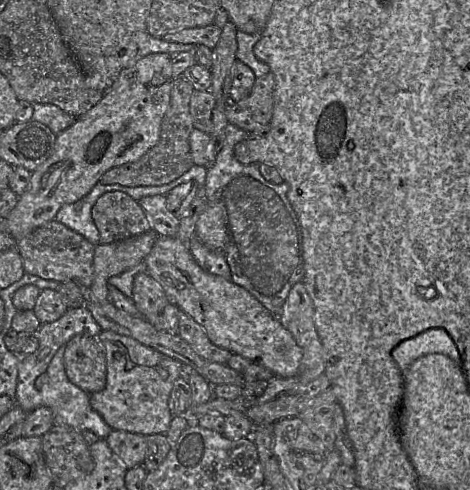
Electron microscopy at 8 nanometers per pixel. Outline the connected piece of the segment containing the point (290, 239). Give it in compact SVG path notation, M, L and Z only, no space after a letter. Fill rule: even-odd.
M228 123L224 132L224 144L214 163L207 169L202 187L208 206L220 206L224 211L229 240L225 247L225 258L230 268L230 280L247 290L271 314L279 316L292 287L303 281L301 232L296 214L287 199L288 184L272 184L259 172L259 164L243 165L234 157L235 145L249 138L249 133Z

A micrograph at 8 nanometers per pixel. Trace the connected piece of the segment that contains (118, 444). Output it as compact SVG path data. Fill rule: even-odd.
M113 430L105 441L127 469L143 465L147 453L144 435Z

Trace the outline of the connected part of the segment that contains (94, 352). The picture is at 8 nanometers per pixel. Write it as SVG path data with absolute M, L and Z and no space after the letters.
M78 334L64 347L64 367L69 381L88 394L104 390L107 380L106 356L97 337Z

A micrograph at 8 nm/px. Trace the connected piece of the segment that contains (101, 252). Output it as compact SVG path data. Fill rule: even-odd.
M150 230L121 241L97 244L93 257L93 281L88 288L92 300L108 303L108 279L145 261L157 237L158 235Z

